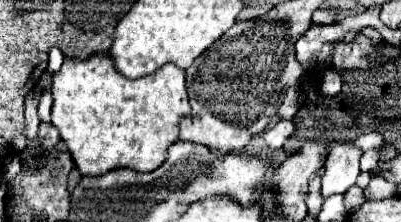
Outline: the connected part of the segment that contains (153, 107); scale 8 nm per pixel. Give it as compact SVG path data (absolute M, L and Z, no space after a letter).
M109 54L87 56L85 60L65 56L59 72L53 74L53 108L51 122L59 128L61 140L67 144L77 170L83 176L101 176L113 168L131 168L151 172L167 158L167 148L179 136L179 118L191 116L191 106L185 88L185 70L175 64L165 64L157 72L129 80L115 70Z

